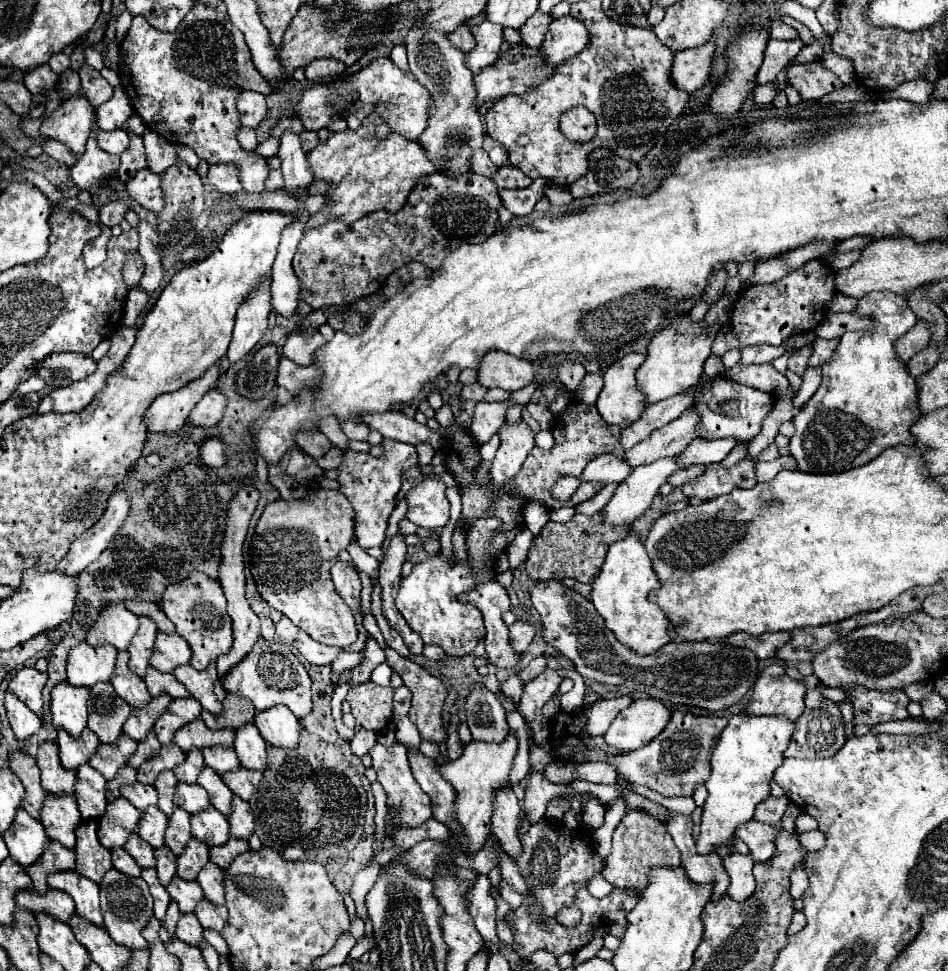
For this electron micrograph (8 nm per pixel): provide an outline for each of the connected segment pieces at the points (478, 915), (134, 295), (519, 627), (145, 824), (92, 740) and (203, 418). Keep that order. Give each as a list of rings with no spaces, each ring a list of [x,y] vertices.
[[[478,874],[476,882],[474,882],[474,890],[470,890],[470,914],[476,922],[478,932],[482,934],[484,942],[488,946],[496,944],[496,902],[494,898],[488,894],[490,890],[490,882],[488,876]]]
[[[134,288],[128,292],[126,300],[124,300],[124,314],[122,314],[122,324],[124,326],[134,326],[138,322],[138,316],[142,314],[144,306],[148,302],[148,294],[144,294],[142,290]]]
[[[516,620],[508,630],[510,630],[510,644],[516,648],[516,652],[520,652],[520,654],[526,652],[528,644],[532,642],[532,638],[536,634],[534,626],[526,620]]]
[[[148,806],[140,816],[138,834],[154,848],[160,848],[164,844],[164,830],[168,826],[168,816],[162,814],[156,806]]]
[[[58,728],[58,748],[60,748],[60,762],[66,770],[76,770],[76,766],[88,762],[88,758],[98,748],[100,740],[96,734],[92,734],[90,728],[86,728],[78,738],[70,736],[64,728]]]
[[[208,390],[204,394],[204,400],[196,404],[196,412],[190,414],[190,420],[196,426],[214,426],[222,418],[224,406],[226,406],[226,398],[218,390]]]

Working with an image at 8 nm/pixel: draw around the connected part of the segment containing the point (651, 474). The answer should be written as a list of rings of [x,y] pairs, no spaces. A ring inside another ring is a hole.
[[[676,456],[634,468],[628,480],[618,484],[616,494],[606,504],[604,522],[608,522],[608,526],[634,522],[644,510],[650,508],[654,496],[658,494],[658,488],[676,470],[680,470],[676,466]]]

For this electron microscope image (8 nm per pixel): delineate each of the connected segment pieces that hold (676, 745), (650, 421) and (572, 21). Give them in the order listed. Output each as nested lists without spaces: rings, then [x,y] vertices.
[[[676,710],[664,728],[648,746],[618,754],[606,756],[604,752],[588,752],[590,762],[612,762],[618,766],[618,772],[624,774],[634,784],[648,786],[662,796],[692,796],[698,784],[704,784],[710,774],[710,754],[714,750],[716,740],[720,738],[722,730],[726,728],[728,718],[724,716],[694,716],[690,712]]]
[[[690,390],[684,394],[676,394],[672,398],[654,402],[652,406],[648,406],[640,420],[636,420],[632,426],[622,430],[620,442],[624,448],[630,448],[632,442],[642,442],[644,438],[648,438],[654,430],[666,426],[668,422],[676,420],[688,406],[694,404],[694,398],[698,396],[698,390]]]
[[[564,16],[550,24],[544,42],[540,46],[540,56],[542,62],[548,62],[550,66],[558,66],[566,58],[578,54],[586,44],[588,44],[586,26],[572,16]]]

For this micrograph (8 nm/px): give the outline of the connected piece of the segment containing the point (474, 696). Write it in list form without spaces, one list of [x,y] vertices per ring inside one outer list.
[[[476,682],[470,686],[470,694],[464,700],[464,714],[472,740],[504,742],[510,734],[500,700],[484,684]]]

